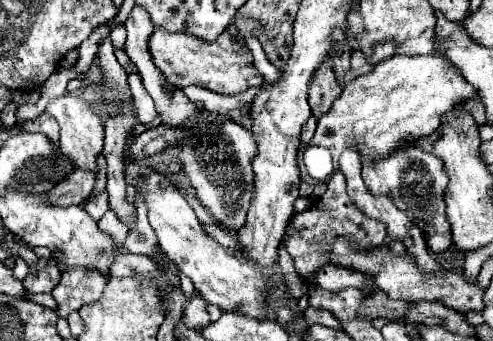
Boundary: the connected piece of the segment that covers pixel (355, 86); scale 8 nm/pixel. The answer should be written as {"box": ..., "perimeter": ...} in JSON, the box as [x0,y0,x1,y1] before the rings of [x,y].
{"box":[297,40,476,184],"perimeter":[[[440,40],[436,42],[434,56],[390,56],[390,58],[382,60],[380,64],[376,64],[368,74],[362,74],[362,76],[354,78],[352,82],[348,82],[344,86],[342,94],[332,104],[332,110],[328,114],[324,114],[324,118],[318,120],[314,138],[310,144],[301,147],[302,150],[298,152],[297,162],[301,179],[308,184],[320,182],[308,174],[308,168],[304,164],[302,156],[304,156],[304,148],[308,148],[308,146],[328,148],[334,156],[334,162],[338,162],[340,154],[348,146],[356,146],[358,152],[368,150],[368,154],[392,154],[392,150],[396,146],[400,146],[400,142],[410,144],[412,138],[424,138],[424,136],[432,134],[438,128],[442,114],[452,110],[460,98],[472,98],[474,94],[476,94],[476,90],[468,82],[464,82],[460,72],[450,64],[446,50],[444,50],[444,42],[440,42]]]}

